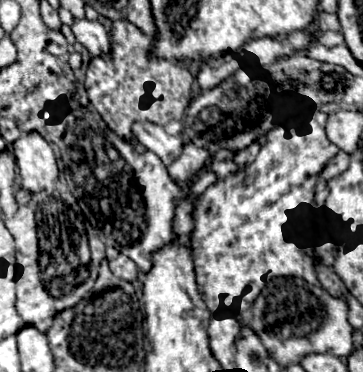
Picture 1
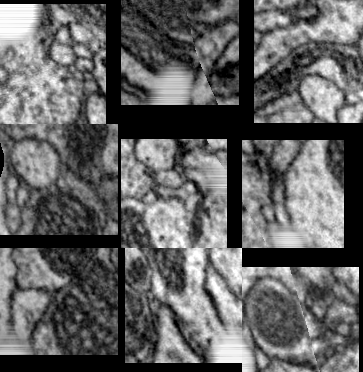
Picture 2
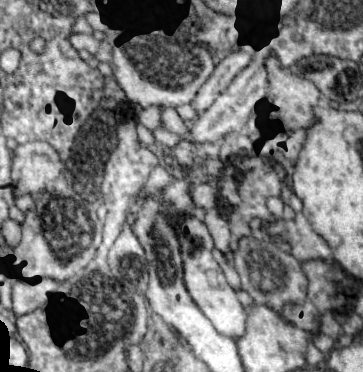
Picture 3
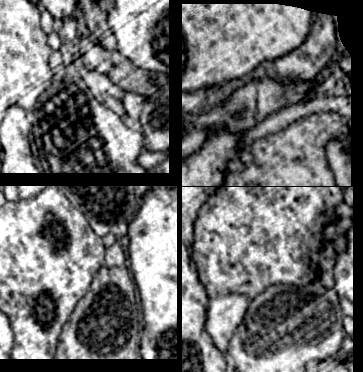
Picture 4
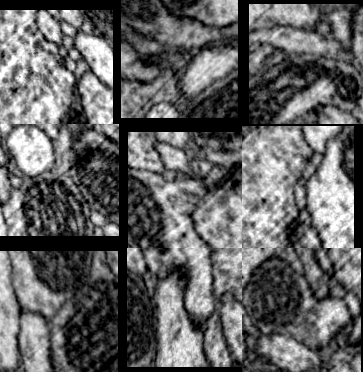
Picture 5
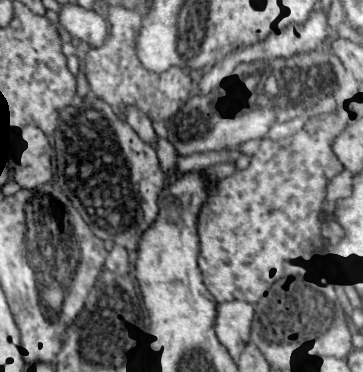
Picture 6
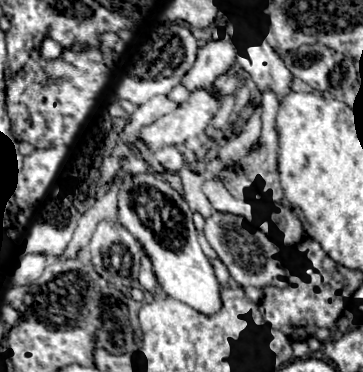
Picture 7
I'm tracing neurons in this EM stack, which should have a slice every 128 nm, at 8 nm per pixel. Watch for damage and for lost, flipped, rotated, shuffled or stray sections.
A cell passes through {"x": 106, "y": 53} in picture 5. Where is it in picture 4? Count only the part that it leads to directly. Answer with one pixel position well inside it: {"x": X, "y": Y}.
{"x": 59, "y": 0}

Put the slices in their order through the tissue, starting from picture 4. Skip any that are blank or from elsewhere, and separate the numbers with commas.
4, 6, 1, 5, 2, 3, 7

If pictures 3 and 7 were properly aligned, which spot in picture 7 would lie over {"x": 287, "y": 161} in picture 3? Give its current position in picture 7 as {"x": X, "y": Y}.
{"x": 278, "y": 157}

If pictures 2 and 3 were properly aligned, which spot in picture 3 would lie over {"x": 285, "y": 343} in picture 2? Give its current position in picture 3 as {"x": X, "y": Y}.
{"x": 285, "y": 312}

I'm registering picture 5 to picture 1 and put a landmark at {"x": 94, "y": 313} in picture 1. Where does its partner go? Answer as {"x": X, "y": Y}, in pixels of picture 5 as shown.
{"x": 100, "y": 320}

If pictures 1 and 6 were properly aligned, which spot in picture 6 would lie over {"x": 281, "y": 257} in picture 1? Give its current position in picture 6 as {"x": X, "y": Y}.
{"x": 279, "y": 251}

